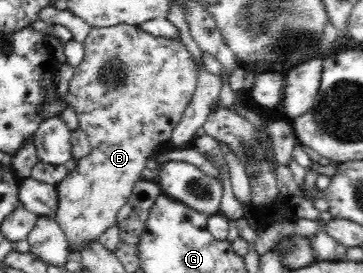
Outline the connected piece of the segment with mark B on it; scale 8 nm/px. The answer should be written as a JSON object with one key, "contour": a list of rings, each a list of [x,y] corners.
{"contour":[[[113,25],[107,28],[91,28],[88,37],[86,37],[81,44],[84,49],[84,56],[79,65],[75,67],[73,78],[69,82],[69,88],[65,95],[65,100],[75,111],[79,121],[79,128],[88,136],[91,150],[89,154],[86,154],[78,160],[76,169],[70,171],[68,176],[60,184],[57,184],[58,213],[56,213],[55,216],[59,227],[62,229],[62,232],[66,234],[66,238],[68,238],[68,244],[70,244],[71,252],[75,257],[77,257],[78,250],[85,244],[98,241],[110,227],[117,226],[117,217],[120,209],[128,203],[128,199],[132,196],[135,185],[141,180],[142,172],[153,165],[153,157],[158,153],[160,145],[171,141],[172,130],[178,125],[196,91],[199,74],[199,69],[197,68],[198,62],[180,40],[156,37],[138,26]]]}

